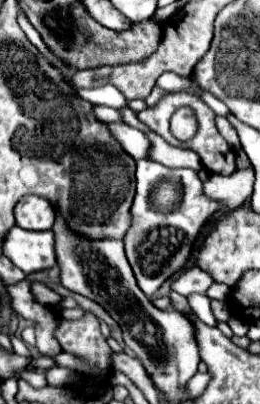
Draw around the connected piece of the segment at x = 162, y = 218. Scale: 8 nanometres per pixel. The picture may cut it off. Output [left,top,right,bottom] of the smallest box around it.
[122,159,228,297]

